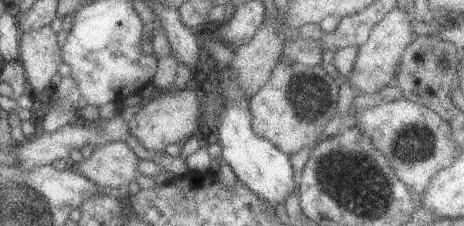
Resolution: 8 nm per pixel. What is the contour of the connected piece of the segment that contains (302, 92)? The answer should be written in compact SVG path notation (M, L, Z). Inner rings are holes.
M278 62L262 88L248 98L252 132L288 156L304 146L312 148L321 139L327 122L334 118L337 98L342 92L341 82L328 76L320 63L307 66Z

